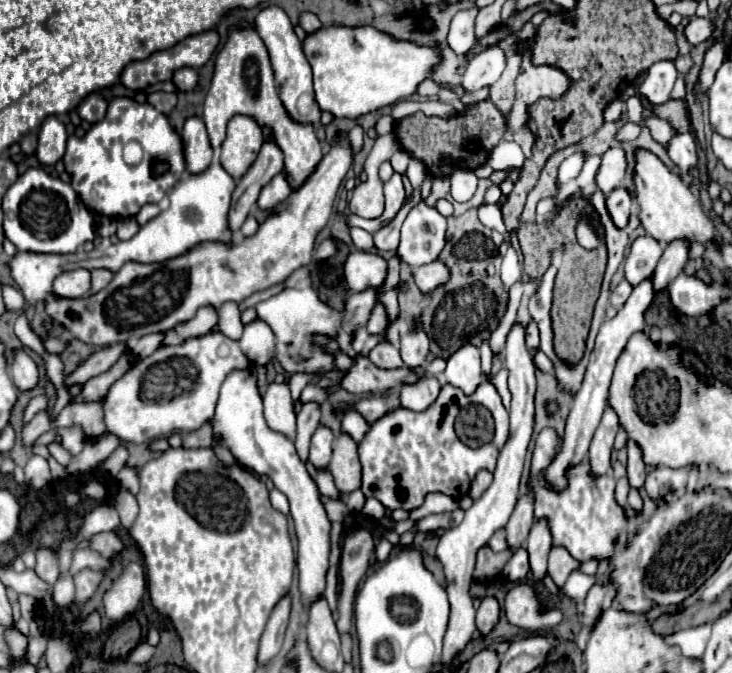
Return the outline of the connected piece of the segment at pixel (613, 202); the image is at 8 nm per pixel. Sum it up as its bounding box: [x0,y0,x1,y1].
[607,188,631,228]

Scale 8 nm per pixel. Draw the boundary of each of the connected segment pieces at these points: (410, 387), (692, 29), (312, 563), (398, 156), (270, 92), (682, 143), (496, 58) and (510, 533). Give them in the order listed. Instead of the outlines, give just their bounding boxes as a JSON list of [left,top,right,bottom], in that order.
[[401,376,439,412],[683,18,713,44],[211,368,331,608],[391,150,409,182],[203,20,323,188],[667,132,697,170],[463,46,505,92],[505,494,535,550]]

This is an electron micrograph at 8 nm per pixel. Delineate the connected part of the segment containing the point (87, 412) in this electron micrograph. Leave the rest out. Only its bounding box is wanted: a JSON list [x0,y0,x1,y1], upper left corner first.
[57,402,107,438]

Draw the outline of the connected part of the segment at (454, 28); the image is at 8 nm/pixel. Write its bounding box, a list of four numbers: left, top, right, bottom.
[449,8,477,56]

